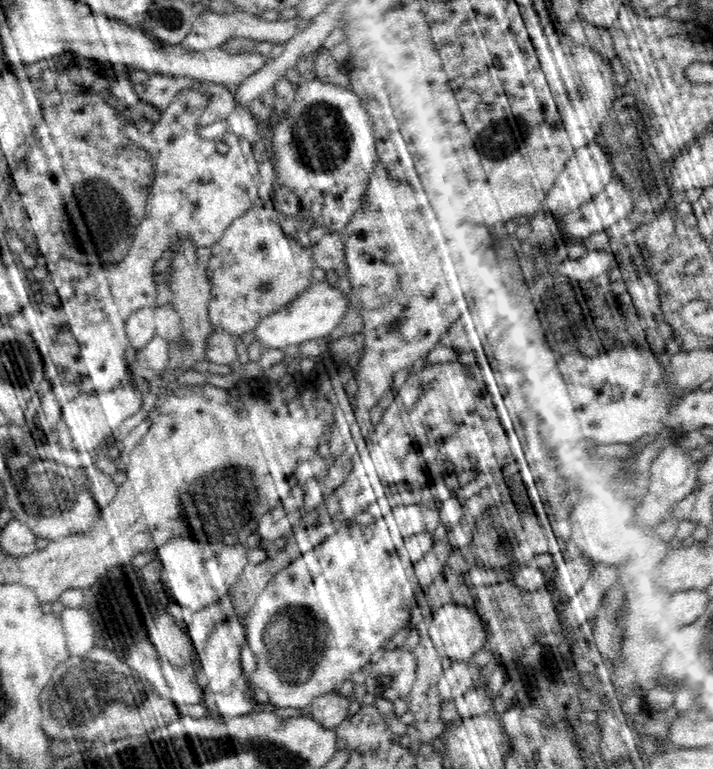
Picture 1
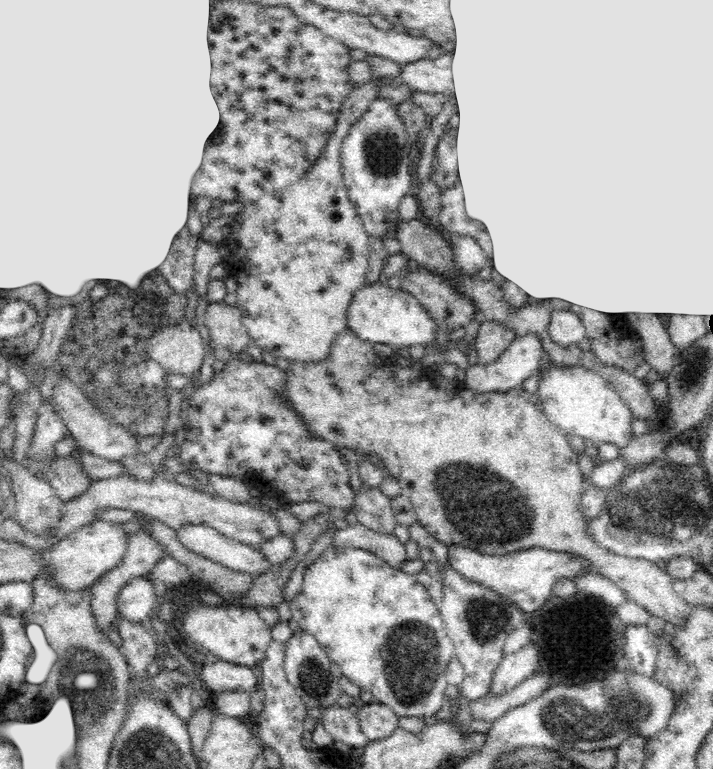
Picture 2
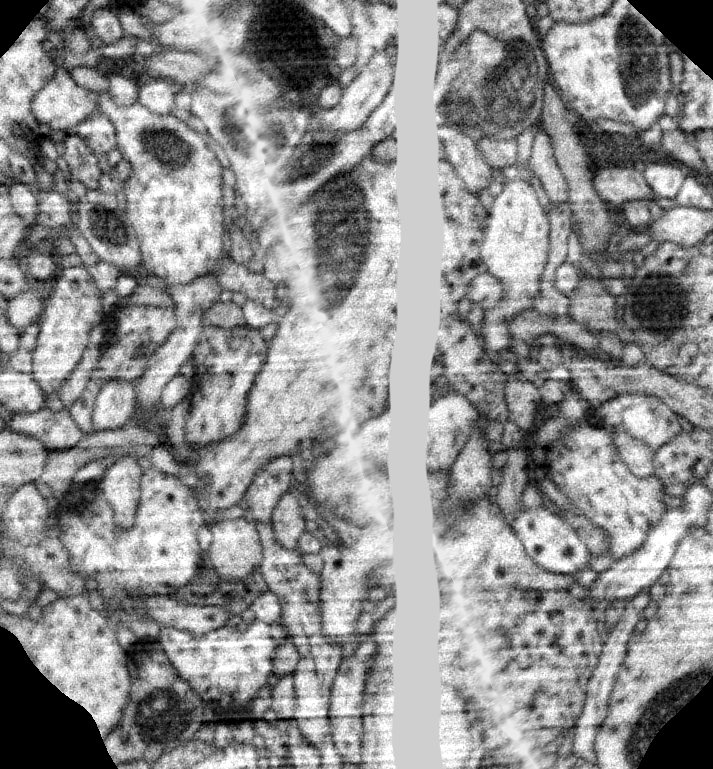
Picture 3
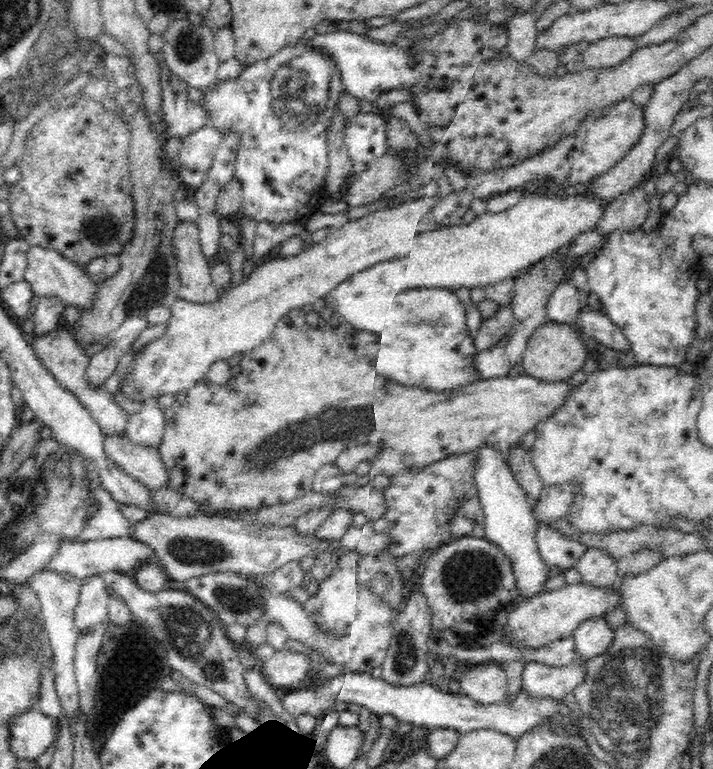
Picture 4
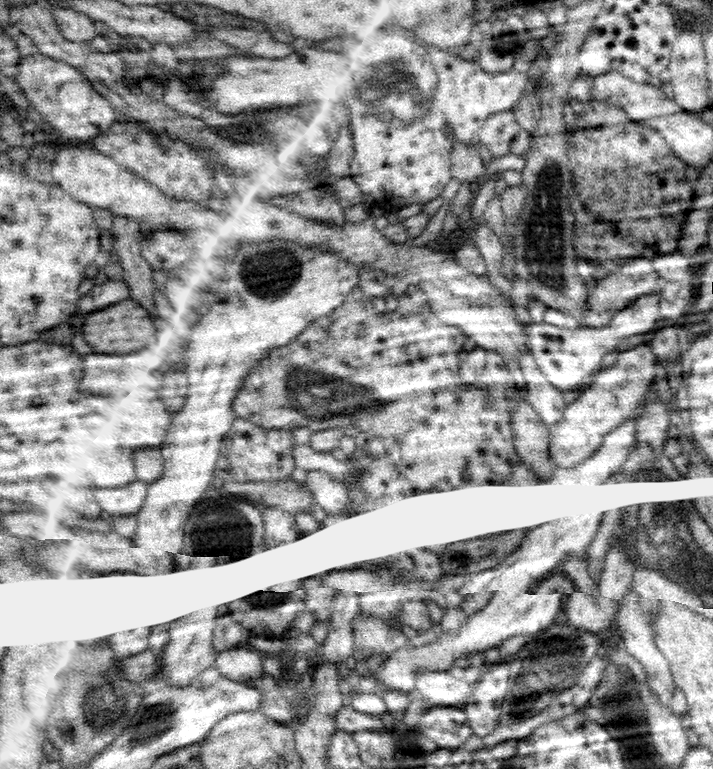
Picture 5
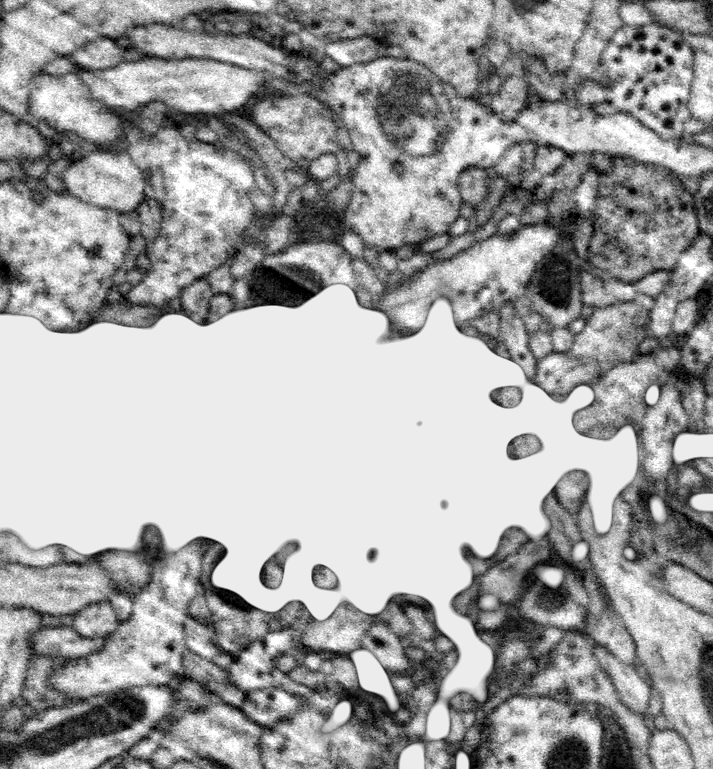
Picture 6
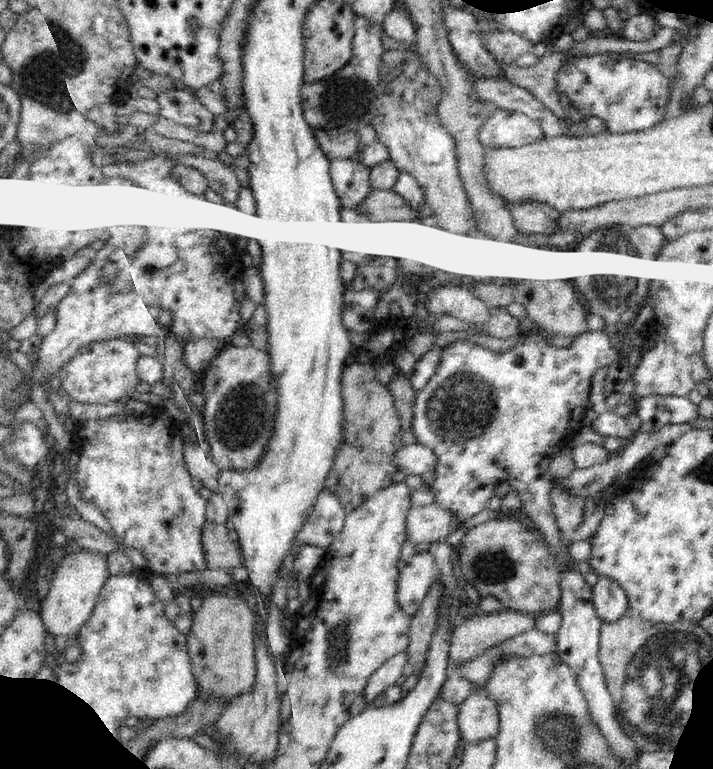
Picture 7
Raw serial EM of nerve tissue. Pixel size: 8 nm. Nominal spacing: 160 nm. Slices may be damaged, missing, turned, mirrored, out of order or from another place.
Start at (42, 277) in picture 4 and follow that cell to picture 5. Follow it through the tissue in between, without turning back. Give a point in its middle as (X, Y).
(620, 290)

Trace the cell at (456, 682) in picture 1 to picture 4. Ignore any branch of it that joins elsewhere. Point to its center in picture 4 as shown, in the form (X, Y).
(542, 681)

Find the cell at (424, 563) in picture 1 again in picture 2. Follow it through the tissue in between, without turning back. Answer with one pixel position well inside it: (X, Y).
(205, 541)

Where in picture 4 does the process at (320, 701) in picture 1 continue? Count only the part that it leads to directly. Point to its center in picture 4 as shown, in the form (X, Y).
(341, 747)

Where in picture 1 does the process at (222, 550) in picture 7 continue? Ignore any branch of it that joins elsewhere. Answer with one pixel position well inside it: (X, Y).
(465, 335)

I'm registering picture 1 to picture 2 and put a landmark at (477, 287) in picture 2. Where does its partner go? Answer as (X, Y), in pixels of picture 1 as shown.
(231, 278)

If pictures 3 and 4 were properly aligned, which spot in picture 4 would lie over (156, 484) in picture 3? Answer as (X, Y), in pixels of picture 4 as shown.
(551, 459)

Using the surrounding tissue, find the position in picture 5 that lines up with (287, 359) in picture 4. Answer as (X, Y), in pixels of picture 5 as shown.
(412, 336)

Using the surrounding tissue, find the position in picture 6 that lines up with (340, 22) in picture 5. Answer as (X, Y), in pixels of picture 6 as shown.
(364, 27)

